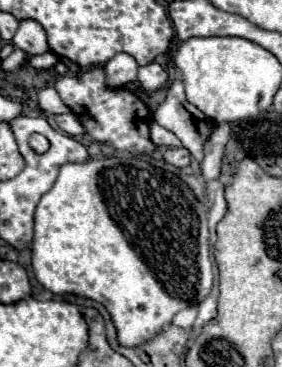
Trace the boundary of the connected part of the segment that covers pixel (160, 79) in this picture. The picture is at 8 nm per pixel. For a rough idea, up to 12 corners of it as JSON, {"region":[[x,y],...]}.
{"region":[[155,62],[139,68],[139,84],[157,92],[167,84],[167,72]]}

